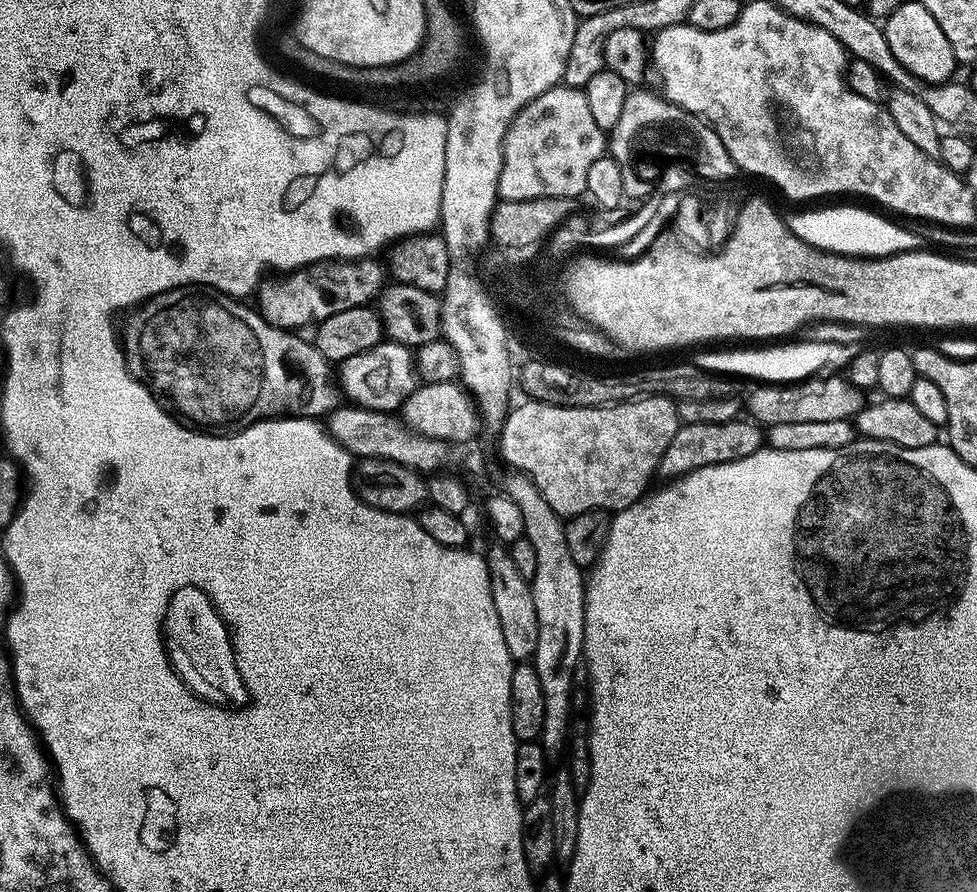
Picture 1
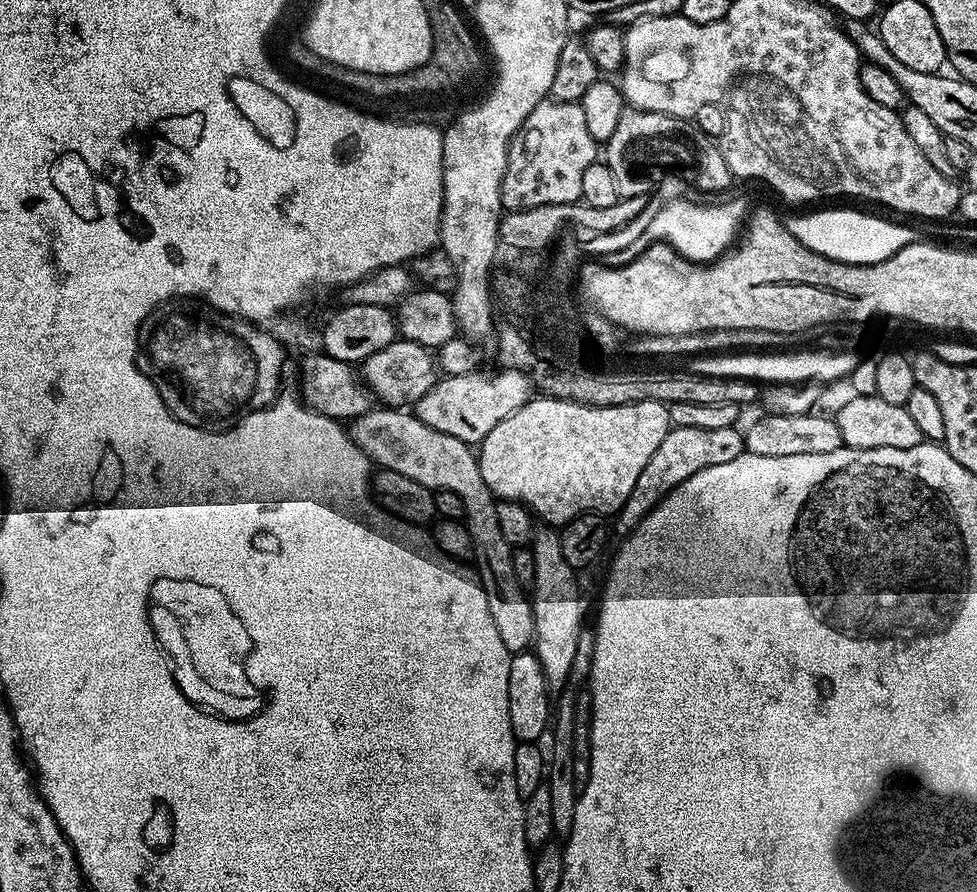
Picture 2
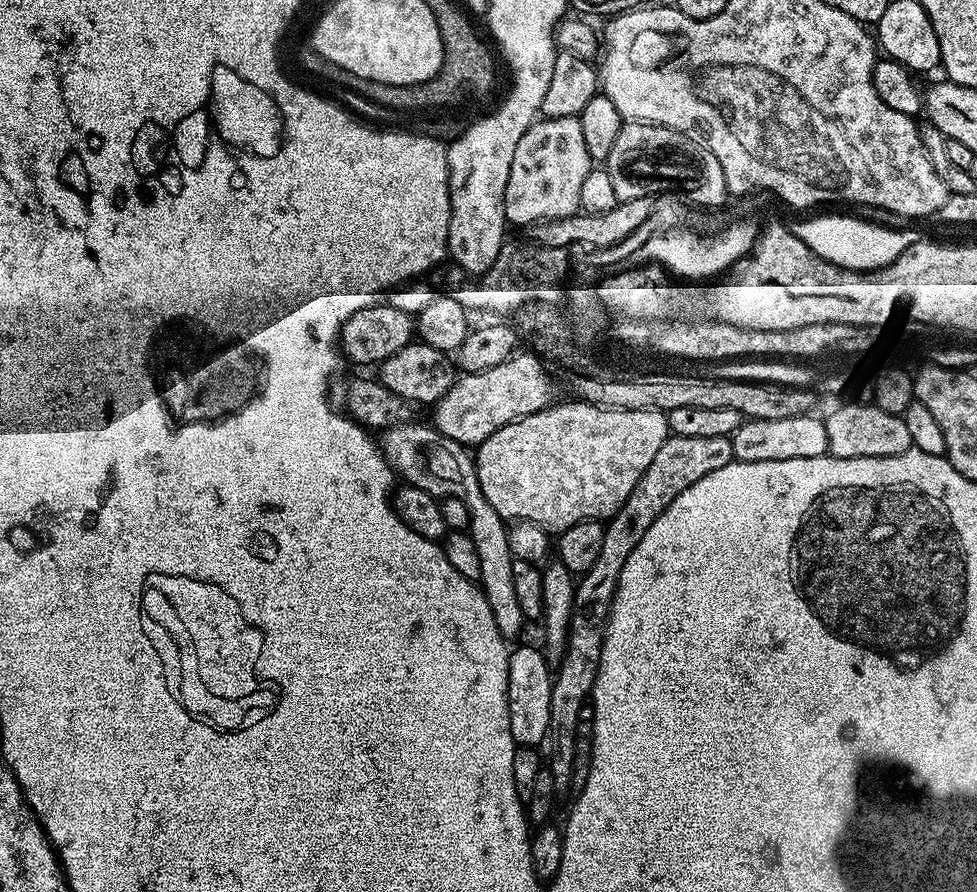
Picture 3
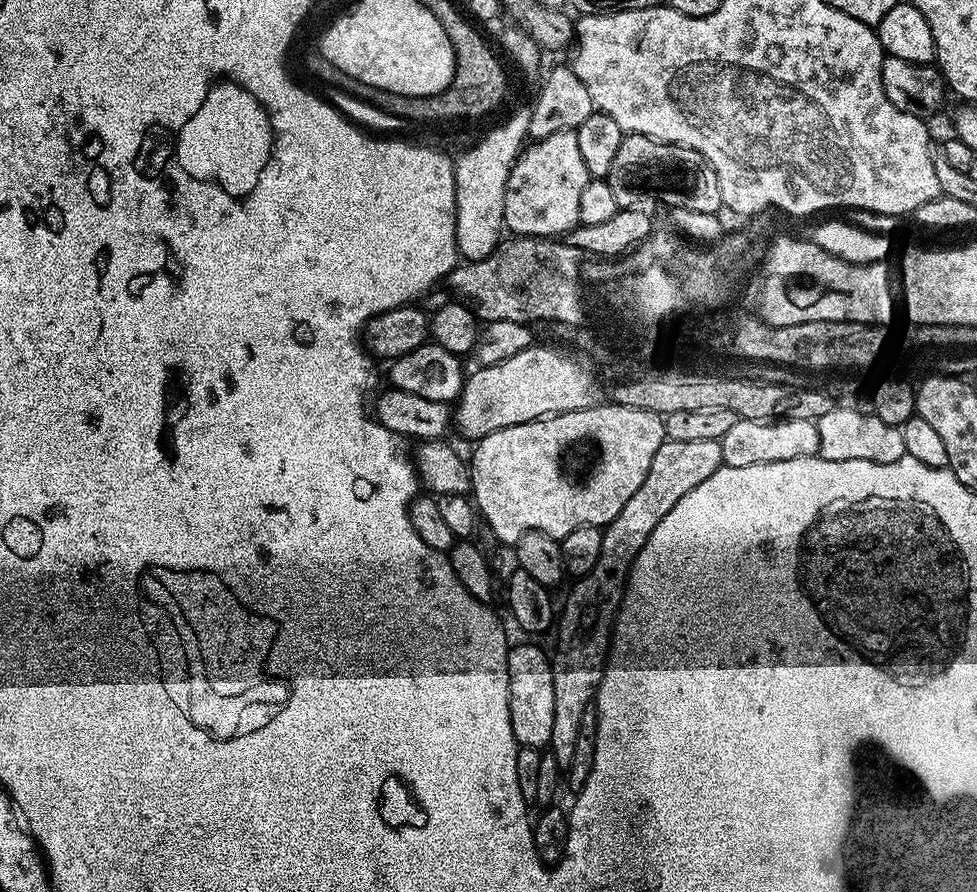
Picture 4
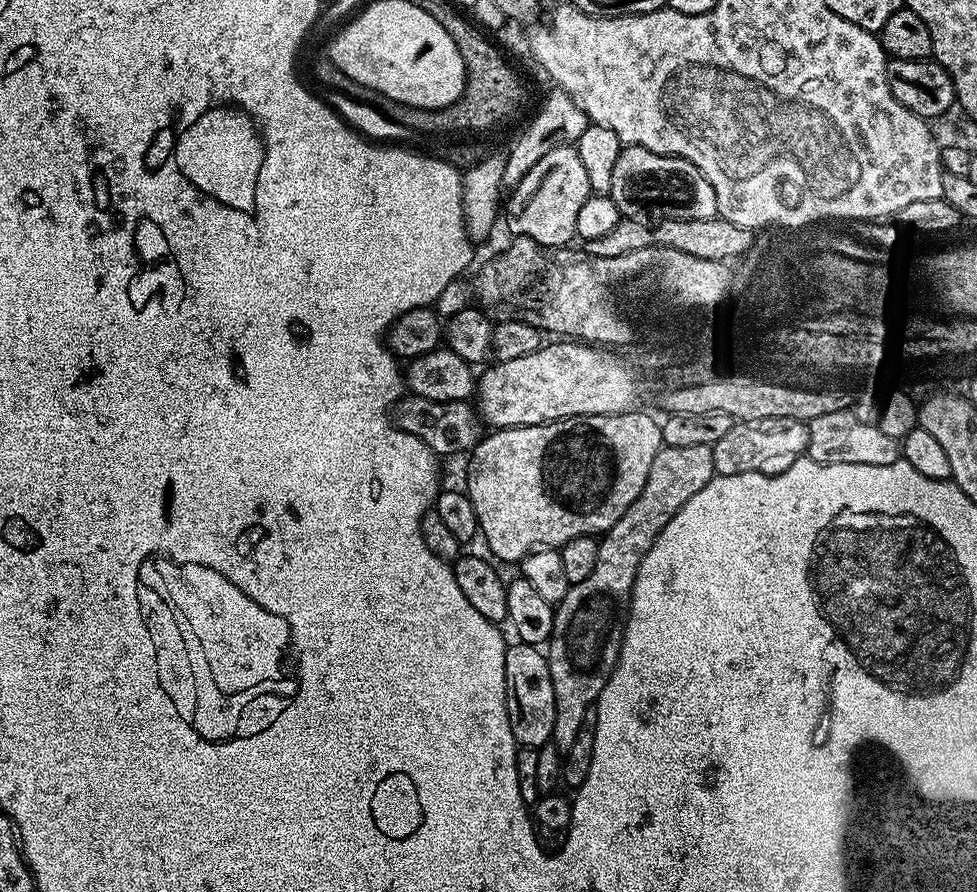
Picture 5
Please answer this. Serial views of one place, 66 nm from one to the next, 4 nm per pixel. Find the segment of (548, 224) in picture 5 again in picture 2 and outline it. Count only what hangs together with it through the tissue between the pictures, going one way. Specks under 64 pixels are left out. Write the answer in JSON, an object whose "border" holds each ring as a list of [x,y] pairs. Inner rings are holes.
{"border":[[[545,98],[530,110],[508,147],[506,174],[500,187],[502,209],[518,212],[547,204],[577,203],[582,194],[582,174],[586,174],[586,166],[597,163],[596,148],[598,141],[590,138],[580,103],[567,104]]]}

